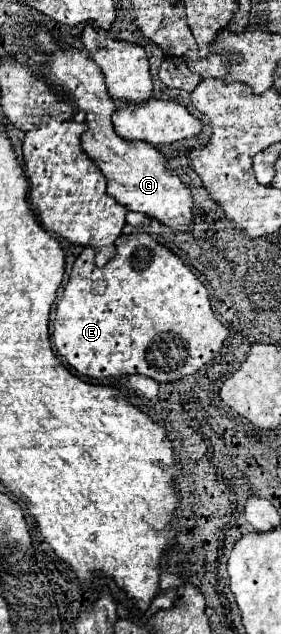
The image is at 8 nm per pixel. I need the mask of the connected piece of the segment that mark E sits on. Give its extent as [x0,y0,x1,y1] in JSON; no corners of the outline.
[53,235,227,383]

